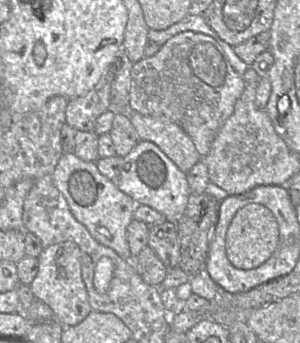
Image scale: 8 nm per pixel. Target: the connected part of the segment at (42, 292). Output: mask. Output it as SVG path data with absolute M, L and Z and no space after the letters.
M61 242L43 248L38 256L38 272L29 285L35 299L47 304L54 313L54 319L64 327L73 327L81 323L92 311L89 303L86 287L81 275L82 252L74 242Z

